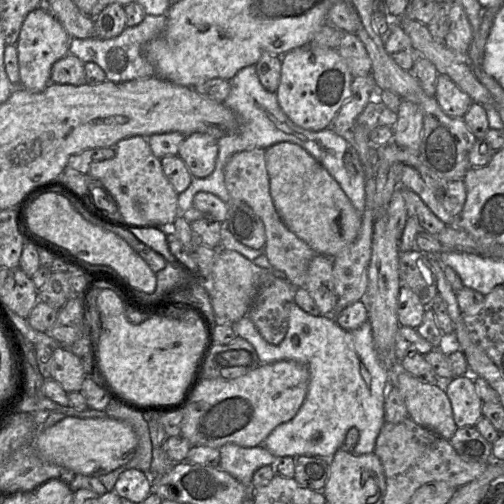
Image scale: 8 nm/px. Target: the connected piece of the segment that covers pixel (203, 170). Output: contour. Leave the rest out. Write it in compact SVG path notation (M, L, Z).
M195 132L187 135L178 147L177 156L182 159L194 178L205 178L215 168L218 139Z

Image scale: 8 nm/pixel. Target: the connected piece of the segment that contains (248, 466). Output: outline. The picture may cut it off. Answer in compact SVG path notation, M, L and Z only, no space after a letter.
M224 444L219 448L219 468L229 473L246 488L251 488L254 472L265 465L275 465L277 457L263 445L243 447L236 444Z

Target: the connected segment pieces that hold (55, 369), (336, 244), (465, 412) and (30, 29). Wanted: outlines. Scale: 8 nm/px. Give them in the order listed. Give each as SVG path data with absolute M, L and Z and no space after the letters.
M64 347L53 350L51 378L67 392L80 392L85 372L78 357Z
M291 142L265 149L270 196L285 226L316 254L335 257L359 234L362 215L328 171L307 151Z
M462 375L453 377L443 384L457 428L475 426L483 417L483 401L476 391L474 380Z
M45 7L31 11L25 18L16 43L19 86L31 92L43 91L51 82L51 69L55 62L69 53L71 37L58 19Z

